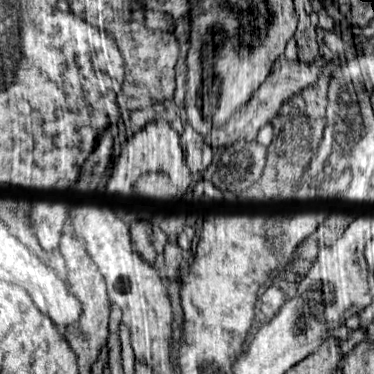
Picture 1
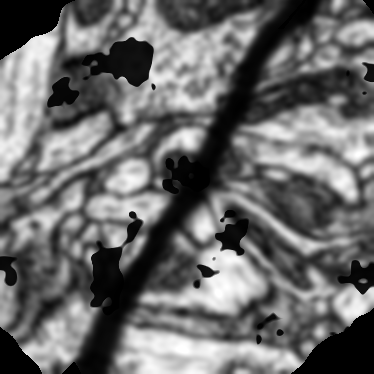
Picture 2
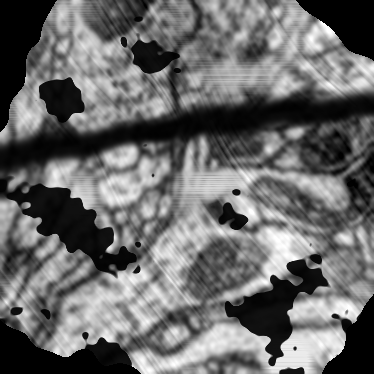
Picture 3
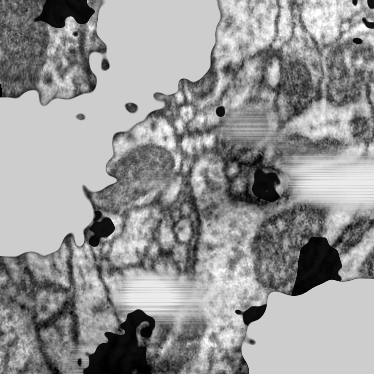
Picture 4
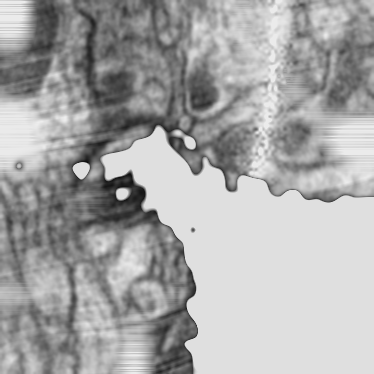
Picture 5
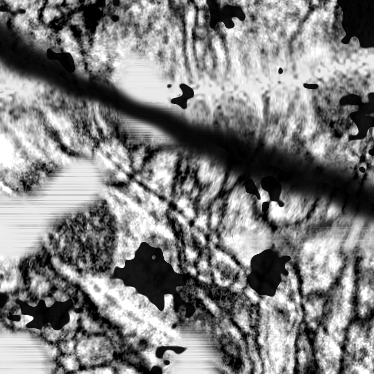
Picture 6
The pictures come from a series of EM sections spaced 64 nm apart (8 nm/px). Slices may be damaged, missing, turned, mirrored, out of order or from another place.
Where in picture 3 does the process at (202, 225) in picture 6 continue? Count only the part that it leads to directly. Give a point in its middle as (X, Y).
(128, 241)

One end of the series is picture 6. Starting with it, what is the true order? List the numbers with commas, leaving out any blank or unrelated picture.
6, 5, 4, 3, 2, 1

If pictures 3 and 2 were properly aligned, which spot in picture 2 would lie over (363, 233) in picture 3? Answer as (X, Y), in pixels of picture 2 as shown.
(326, 308)

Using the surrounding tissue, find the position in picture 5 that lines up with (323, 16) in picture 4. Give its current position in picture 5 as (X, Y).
(332, 15)

